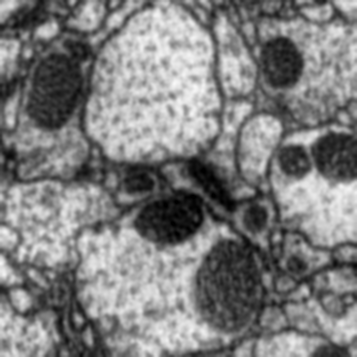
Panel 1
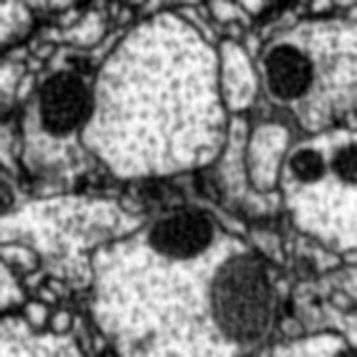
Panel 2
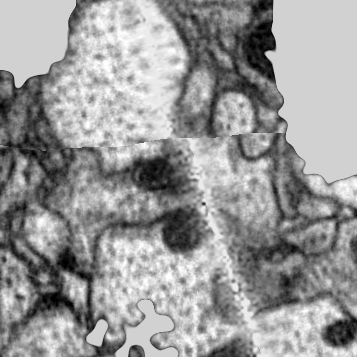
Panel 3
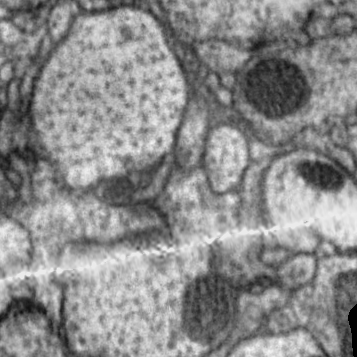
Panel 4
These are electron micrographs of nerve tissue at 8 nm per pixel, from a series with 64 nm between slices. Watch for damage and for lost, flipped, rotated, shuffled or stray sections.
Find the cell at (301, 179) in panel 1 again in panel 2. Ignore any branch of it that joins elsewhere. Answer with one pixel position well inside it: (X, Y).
(338, 186)

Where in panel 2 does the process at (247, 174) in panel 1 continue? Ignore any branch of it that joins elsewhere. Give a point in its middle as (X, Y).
(268, 141)

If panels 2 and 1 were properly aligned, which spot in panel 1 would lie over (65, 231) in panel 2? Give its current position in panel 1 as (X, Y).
(53, 213)

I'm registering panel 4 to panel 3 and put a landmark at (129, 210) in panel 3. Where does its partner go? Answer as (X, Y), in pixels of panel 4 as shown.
(90, 226)

